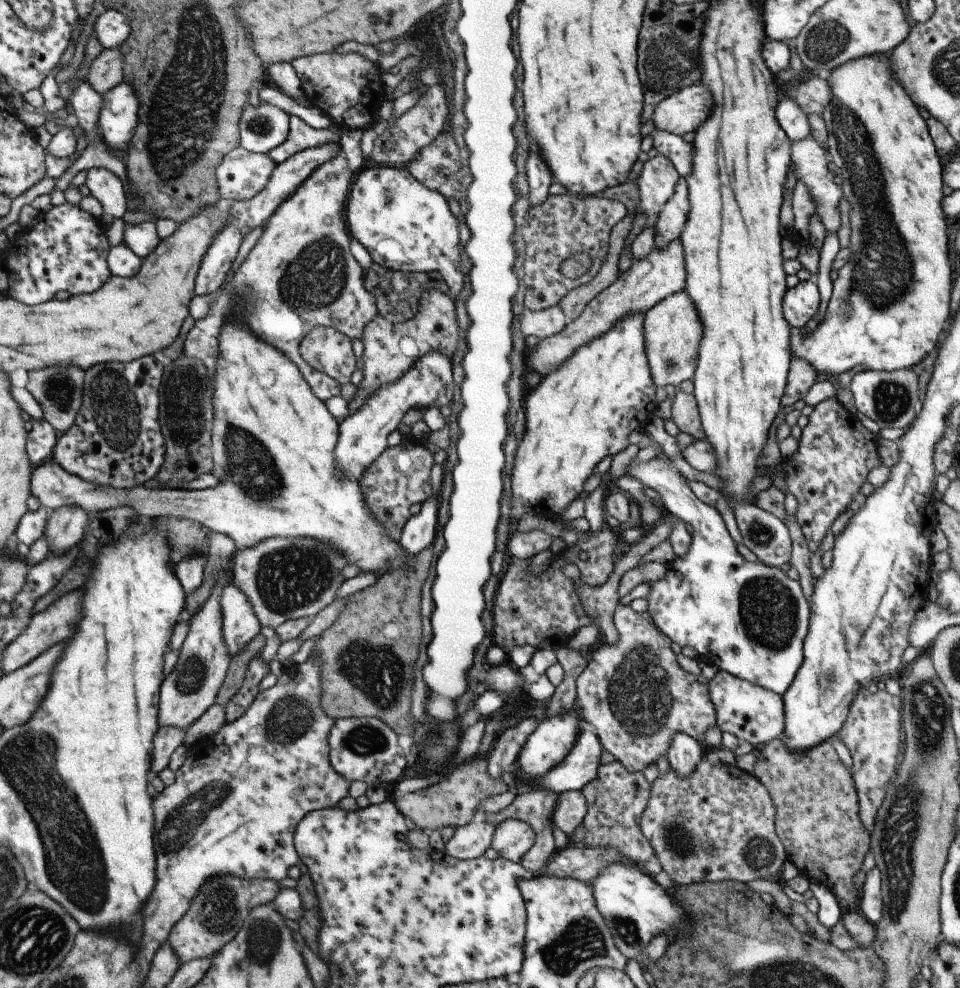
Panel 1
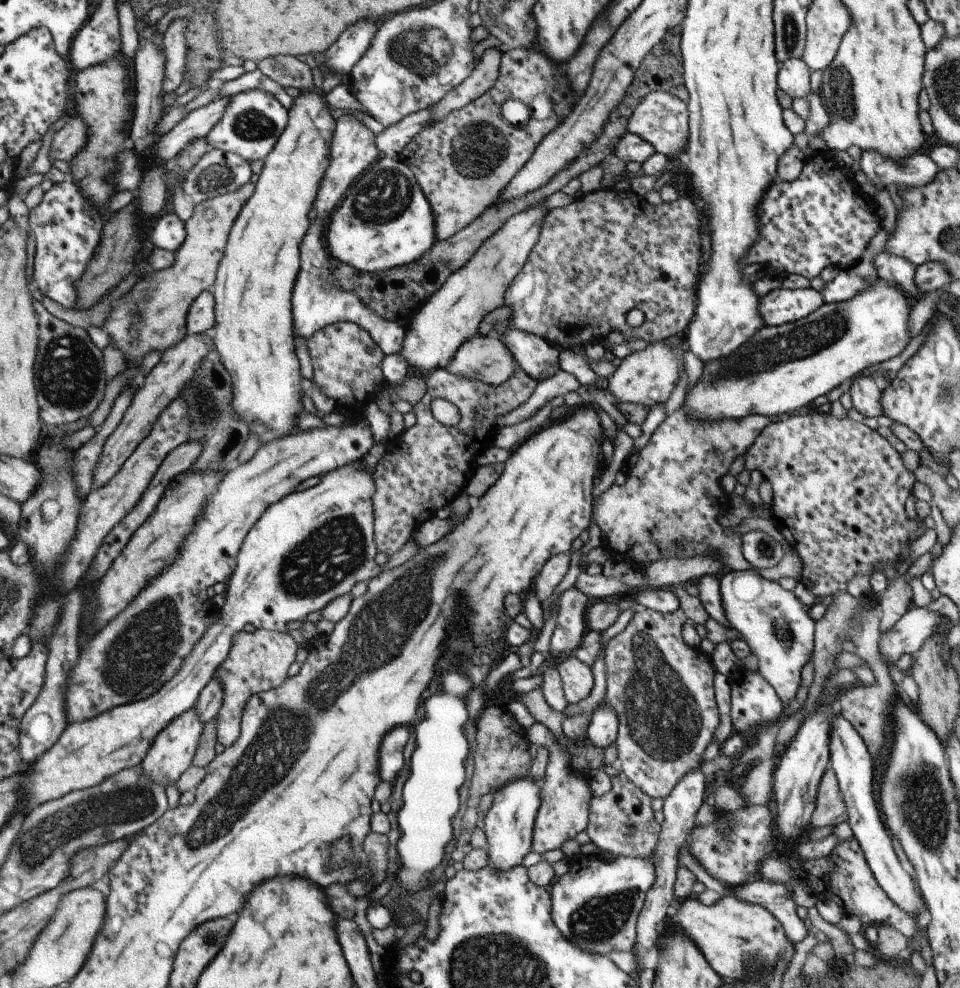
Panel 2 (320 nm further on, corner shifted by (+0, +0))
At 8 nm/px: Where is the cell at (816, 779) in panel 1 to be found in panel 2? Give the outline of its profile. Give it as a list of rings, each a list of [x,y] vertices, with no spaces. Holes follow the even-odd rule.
[[[827,768],[820,778],[814,805],[809,824],[811,828],[835,827],[848,819],[846,804],[831,768]]]

